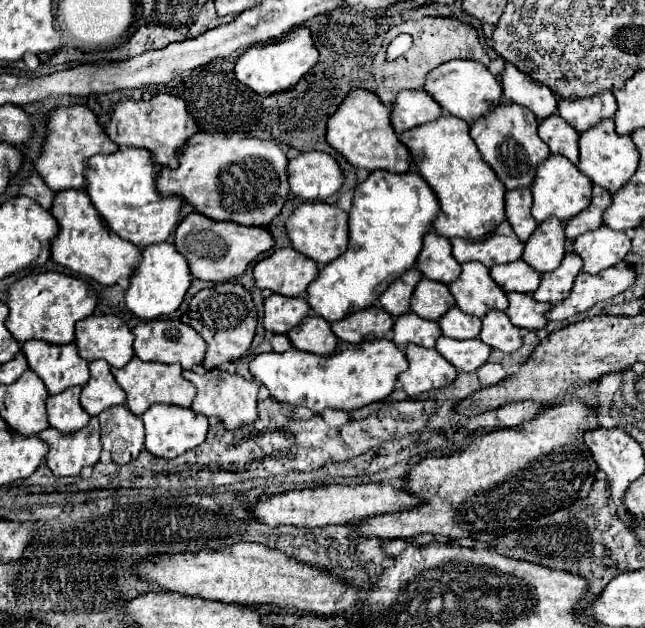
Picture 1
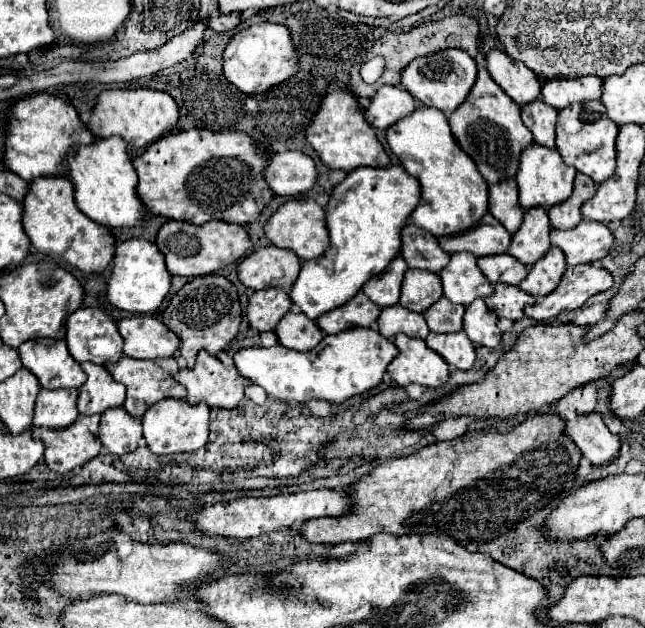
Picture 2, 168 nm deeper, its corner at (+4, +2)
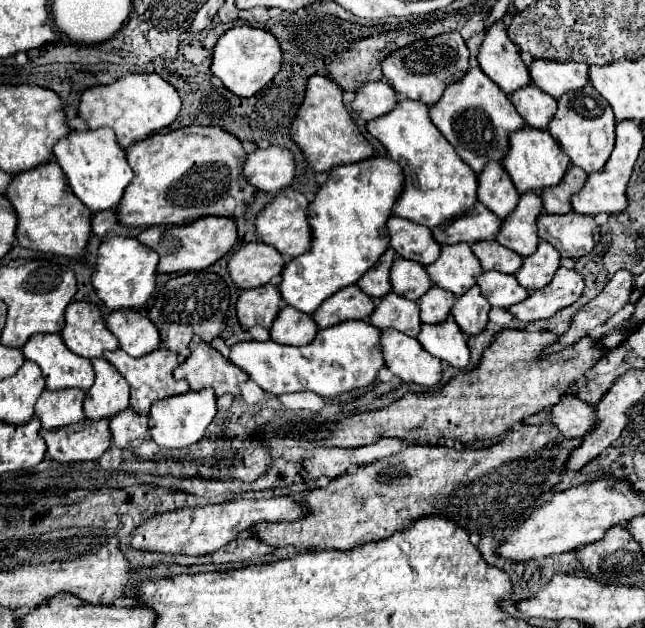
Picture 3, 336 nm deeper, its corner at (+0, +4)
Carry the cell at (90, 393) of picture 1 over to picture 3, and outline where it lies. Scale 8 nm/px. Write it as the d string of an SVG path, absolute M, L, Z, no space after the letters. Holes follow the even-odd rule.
M92 359L92 367L96 371L96 381L86 391L84 413L94 421L110 419L110 415L116 415L128 407L130 387L106 359Z

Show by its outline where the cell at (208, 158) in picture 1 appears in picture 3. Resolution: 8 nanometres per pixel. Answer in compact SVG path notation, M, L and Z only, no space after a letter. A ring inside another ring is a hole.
M182 127L170 133L156 133L148 139L134 143L126 149L126 161L134 171L132 183L126 187L120 207L116 207L118 223L128 227L152 227L152 225L186 225L204 215L218 217L242 217L248 205L254 201L256 189L244 179L242 165L246 159L246 151L242 143L222 131L220 127Z

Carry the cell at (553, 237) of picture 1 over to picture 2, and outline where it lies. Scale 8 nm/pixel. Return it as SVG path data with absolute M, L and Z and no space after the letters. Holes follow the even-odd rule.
M536 207L526 211L522 227L512 235L512 245L508 253L518 261L522 261L524 265L534 265L552 247L550 231L552 231L552 225L544 209Z

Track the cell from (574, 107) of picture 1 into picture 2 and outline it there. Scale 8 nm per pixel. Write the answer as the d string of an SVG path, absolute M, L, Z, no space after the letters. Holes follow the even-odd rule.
M594 75L576 77L576 79L550 79L542 85L542 97L554 109L566 109L572 103L580 101L598 101L602 97L602 79Z

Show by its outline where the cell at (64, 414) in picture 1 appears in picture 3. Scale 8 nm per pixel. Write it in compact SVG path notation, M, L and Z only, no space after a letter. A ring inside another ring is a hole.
M46 389L36 401L36 415L42 421L44 429L66 427L84 419L82 411L84 391L82 389Z

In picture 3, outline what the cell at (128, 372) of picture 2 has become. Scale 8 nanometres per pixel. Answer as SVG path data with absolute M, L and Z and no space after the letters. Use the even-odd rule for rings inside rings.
M164 347L152 351L144 357L138 357L138 359L130 357L122 349L104 351L104 359L110 361L120 371L120 375L128 381L128 385L130 385L130 407L140 415L148 415L150 405L154 401L160 401L160 399L166 399L166 397L172 397L172 395L180 395L180 393L186 393L190 389L188 383L176 381L172 377L172 371L178 367L178 359L176 359L176 353L172 353Z

